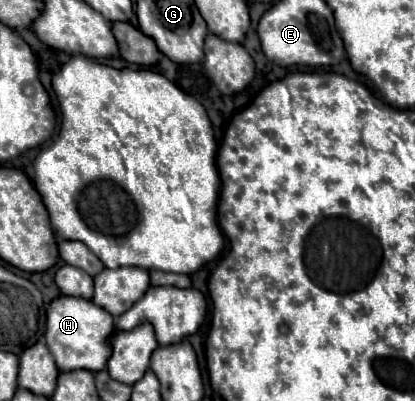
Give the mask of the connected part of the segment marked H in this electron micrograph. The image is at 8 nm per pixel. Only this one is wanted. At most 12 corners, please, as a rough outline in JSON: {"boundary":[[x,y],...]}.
{"boundary":[[59,296],[45,340],[59,370],[105,368],[113,316]]}

